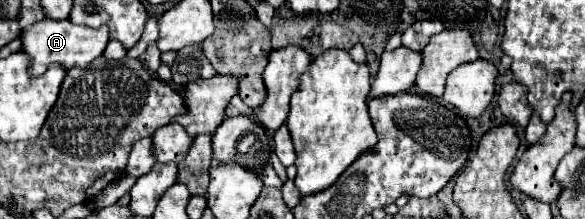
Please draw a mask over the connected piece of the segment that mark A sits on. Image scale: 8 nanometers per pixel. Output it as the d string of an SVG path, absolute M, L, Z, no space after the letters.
M45 19L27 27L21 37L23 37L23 51L31 59L31 73L41 75L51 63L59 63L65 69L73 69L73 67L83 69L85 65L89 65L89 61L103 55L109 43L109 29L105 29L105 25L101 25L101 29L89 29L83 25L73 25L69 19L65 21Z

